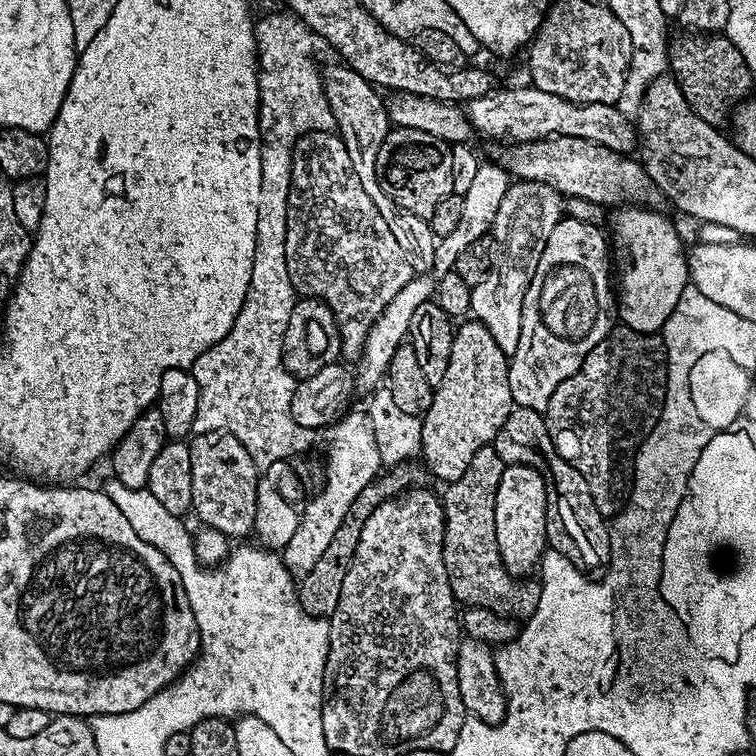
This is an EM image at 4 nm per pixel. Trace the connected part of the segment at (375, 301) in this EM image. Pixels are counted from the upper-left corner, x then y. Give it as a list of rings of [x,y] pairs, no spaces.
[[[335,131],[309,132],[292,149],[292,191],[288,193],[288,225],[284,235],[284,263],[287,264],[292,284],[301,297],[323,300],[326,306],[330,306],[336,324],[340,327],[341,357],[345,361],[353,360],[353,362],[361,359],[368,332],[374,326],[376,319],[386,310],[390,300],[412,280],[414,275],[410,262],[406,262],[406,254],[402,254],[402,246],[398,246],[394,234],[390,234],[390,226],[386,226],[382,214],[378,214],[378,206],[370,202],[370,194],[366,194],[362,182],[358,182],[358,174],[354,174],[354,162],[350,162],[350,154],[346,154],[344,141]]]

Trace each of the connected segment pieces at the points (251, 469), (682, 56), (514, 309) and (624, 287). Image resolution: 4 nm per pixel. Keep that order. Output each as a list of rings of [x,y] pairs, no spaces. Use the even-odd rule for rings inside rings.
[[[222,431],[200,432],[191,441],[190,447],[194,516],[201,520],[201,525],[218,530],[226,537],[249,535],[255,526],[258,466],[250,458],[246,446],[242,446],[242,442],[238,442],[238,438],[229,432]]]
[[[684,34],[688,36],[676,36],[671,37],[668,44],[668,67],[670,69],[670,75],[673,80],[676,81],[676,85],[682,90],[682,98],[686,98],[686,102],[690,106],[690,110],[694,110],[694,114],[698,114],[698,118],[702,118],[707,124],[715,124],[717,126],[723,125],[723,120],[726,121],[733,115],[734,109],[741,103],[753,91],[752,81],[754,81],[754,75],[752,74],[749,66],[747,66],[742,54],[739,53],[731,42],[728,41],[724,34]]]
[[[516,180],[509,183],[506,194],[498,206],[498,214],[490,229],[493,237],[512,236],[504,244],[504,249],[494,256],[492,269],[488,276],[472,285],[471,315],[481,320],[494,334],[494,342],[504,355],[512,357],[518,350],[518,338],[522,334],[522,306],[526,298],[526,290],[536,272],[538,258],[542,258],[542,250],[546,250],[546,238],[550,238],[550,230],[562,218],[566,204],[556,189],[542,182]]]
[[[624,206],[619,209],[620,213],[612,220],[612,232],[616,237],[611,237],[610,244],[614,249],[614,268],[620,271],[620,284],[618,280],[618,316],[622,319],[623,327],[633,328],[639,332],[655,332],[659,333],[663,329],[664,324],[670,318],[670,314],[674,310],[674,306],[678,306],[678,302],[684,297],[686,289],[690,284],[690,277],[688,275],[688,258],[686,255],[685,245],[680,245],[680,236],[676,233],[676,228],[663,216],[662,213],[656,212],[660,210],[653,210],[648,206]]]

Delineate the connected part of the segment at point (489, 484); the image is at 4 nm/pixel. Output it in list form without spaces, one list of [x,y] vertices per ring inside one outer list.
[[[492,444],[482,446],[462,478],[451,481],[442,492],[444,505],[444,572],[452,596],[457,603],[469,608],[480,607],[498,615],[529,616],[541,601],[543,583],[536,578],[512,577],[502,562],[498,550],[498,534],[494,530],[494,498],[498,482],[505,470],[498,450]]]

